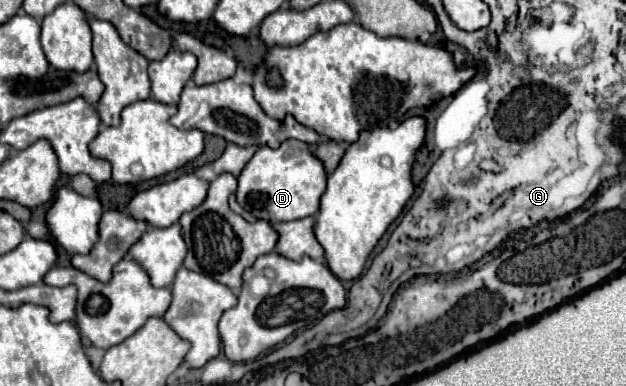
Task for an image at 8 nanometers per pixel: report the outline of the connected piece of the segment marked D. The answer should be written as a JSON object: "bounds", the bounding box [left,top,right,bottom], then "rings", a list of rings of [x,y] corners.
{"bounds":[236,140,326,222],"rings":[[[286,140],[278,150],[260,146],[252,160],[244,166],[238,176],[236,198],[240,206],[252,212],[256,218],[268,222],[298,220],[312,216],[320,210],[320,196],[326,188],[324,164],[314,156],[310,144],[300,140]]]}

